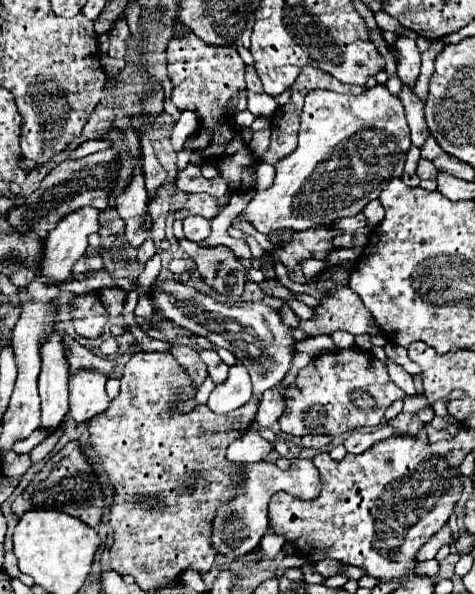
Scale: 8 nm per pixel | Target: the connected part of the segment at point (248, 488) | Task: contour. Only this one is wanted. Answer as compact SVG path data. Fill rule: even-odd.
M301 457L293 459L291 467L287 470L279 469L275 463L269 461L259 461L259 463L243 465L243 471L245 471L245 481L241 493L237 493L233 501L221 505L213 521L213 547L217 549L217 553L223 553L229 559L237 559L239 555L245 555L259 545L261 537L269 527L267 503L275 493L285 491L309 501L315 499L322 489L319 471L313 467L311 459L301 459Z

